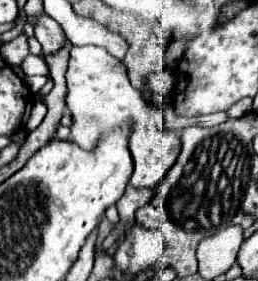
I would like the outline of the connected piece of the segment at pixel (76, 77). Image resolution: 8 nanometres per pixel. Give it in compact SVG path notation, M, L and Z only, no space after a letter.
M72 46L68 60L68 110L72 112L72 138L82 148L94 148L102 132L110 132L118 126L118 118L132 118L130 154L134 160L134 174L130 184L134 188L154 190L172 168L180 152L180 136L164 130L162 112L148 104L148 100L130 84L126 68L120 60L108 56L104 48L96 46Z

